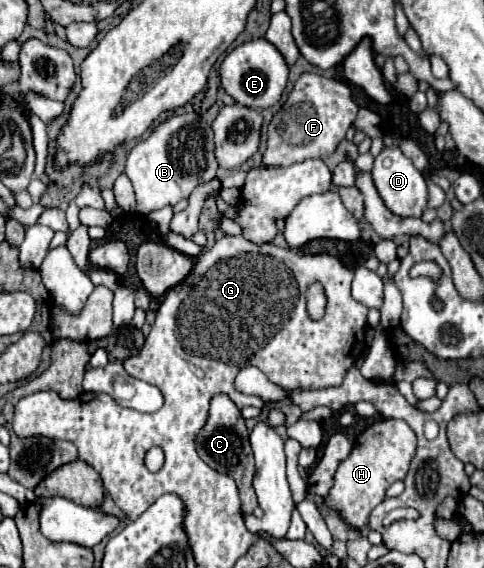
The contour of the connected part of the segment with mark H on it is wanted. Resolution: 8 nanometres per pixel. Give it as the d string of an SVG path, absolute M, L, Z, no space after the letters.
M394 418L377 420L359 434L351 454L341 462L335 482L323 498L323 506L337 514L347 526L355 530L365 528L369 524L371 510L385 498L387 488L395 480L403 480L407 476L416 448L416 434L405 421Z

